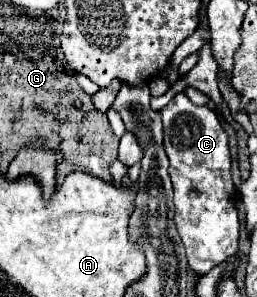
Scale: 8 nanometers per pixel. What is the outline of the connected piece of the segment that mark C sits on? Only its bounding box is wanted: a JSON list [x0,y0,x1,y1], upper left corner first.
[159,93,239,275]

